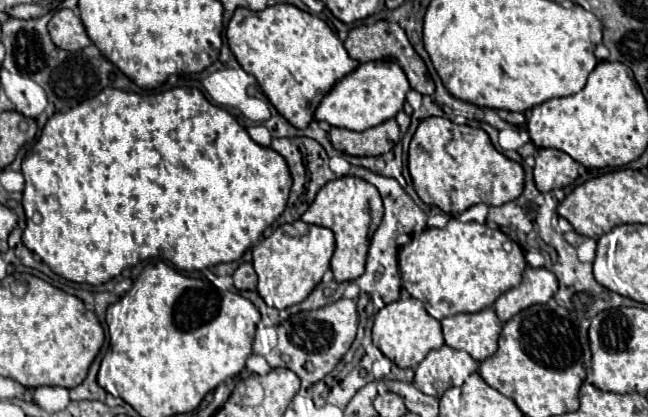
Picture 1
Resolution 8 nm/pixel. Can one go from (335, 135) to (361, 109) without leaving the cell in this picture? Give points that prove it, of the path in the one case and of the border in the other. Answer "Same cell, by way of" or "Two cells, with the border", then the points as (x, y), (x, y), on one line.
Two cells, with the border (332, 126), (360, 132), (366, 131), (370, 127), (376, 127), (376, 125), (388, 121), (388, 119), (395, 118)

